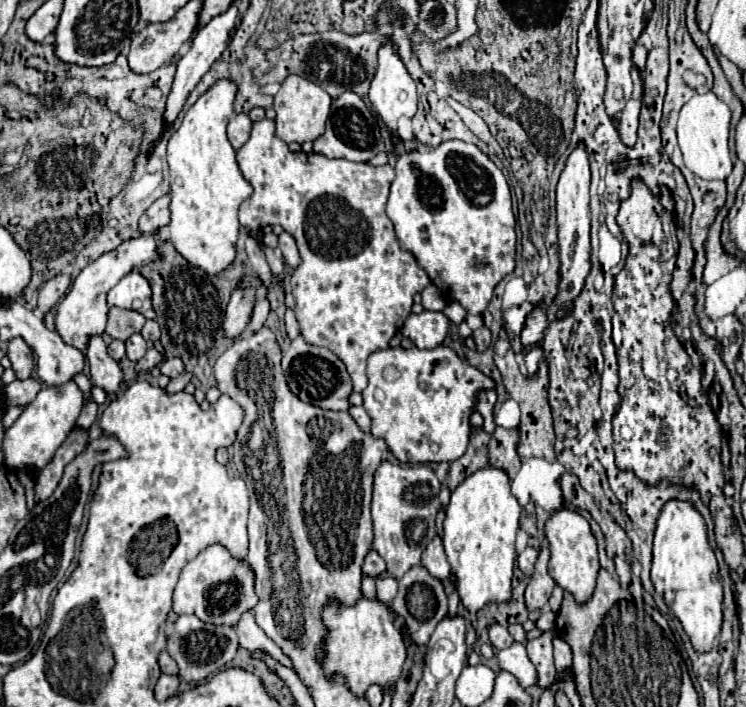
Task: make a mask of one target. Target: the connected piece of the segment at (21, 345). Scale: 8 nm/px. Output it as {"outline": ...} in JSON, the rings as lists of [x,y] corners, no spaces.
{"outline":[[[20,338],[16,340],[10,340],[10,346],[8,346],[8,358],[12,362],[12,370],[16,372],[16,378],[18,380],[28,380],[34,372],[34,354],[32,350],[28,348],[28,344]]]}

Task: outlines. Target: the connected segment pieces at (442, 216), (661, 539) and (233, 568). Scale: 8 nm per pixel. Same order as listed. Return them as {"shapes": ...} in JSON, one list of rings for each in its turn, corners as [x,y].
{"shapes":[[[[446,140],[436,148],[404,152],[396,164],[396,180],[390,188],[386,212],[394,222],[400,246],[414,254],[446,300],[460,302],[472,316],[486,310],[496,284],[516,266],[516,218],[508,182],[502,170],[474,144]]],[[[668,500],[658,516],[656,534],[654,534],[654,560],[652,560],[652,584],[658,594],[664,596],[664,602],[672,610],[672,614],[682,622],[684,632],[688,634],[692,646],[698,652],[708,652],[716,636],[720,634],[722,624],[722,584],[718,574],[718,560],[714,550],[708,544],[706,522],[702,514],[694,508],[692,502],[684,500]]],[[[220,544],[208,546],[200,556],[188,562],[174,590],[174,612],[176,614],[194,614],[202,622],[212,624],[228,624],[236,626],[240,616],[256,606],[254,594],[254,576],[246,562],[238,562],[228,554],[228,550]]]]}

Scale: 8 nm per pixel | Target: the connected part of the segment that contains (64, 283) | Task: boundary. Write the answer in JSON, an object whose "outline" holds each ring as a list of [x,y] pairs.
{"outline":[[[56,274],[48,282],[44,282],[40,294],[38,294],[38,310],[46,314],[70,288],[72,278],[70,274]]]}

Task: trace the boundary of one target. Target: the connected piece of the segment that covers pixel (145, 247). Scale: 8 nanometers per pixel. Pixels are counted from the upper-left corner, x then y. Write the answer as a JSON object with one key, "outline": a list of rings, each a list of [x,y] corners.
{"outline":[[[150,234],[150,236],[140,236],[134,240],[128,240],[124,244],[120,244],[114,252],[102,254],[96,262],[88,264],[78,278],[74,280],[70,292],[64,296],[64,300],[58,304],[56,310],[56,332],[60,334],[60,338],[64,340],[64,344],[74,346],[78,350],[86,350],[90,336],[102,334],[106,328],[106,314],[108,314],[108,306],[106,306],[106,294],[112,286],[116,286],[120,282],[120,278],[124,274],[128,274],[130,270],[144,266],[152,260],[158,258],[156,252],[158,246],[158,234]]]}

